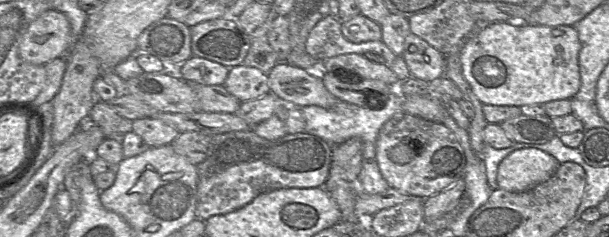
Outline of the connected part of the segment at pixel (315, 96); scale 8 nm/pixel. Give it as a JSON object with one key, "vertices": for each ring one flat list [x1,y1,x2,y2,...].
{"vertices":[[286,61,277,63,268,73,270,93,284,100,291,107,320,106,330,109,338,102,343,102,333,96,324,86,321,74,307,71,290,65]]}

